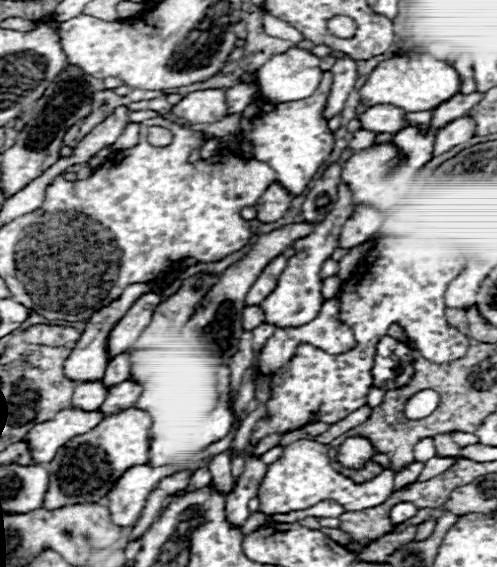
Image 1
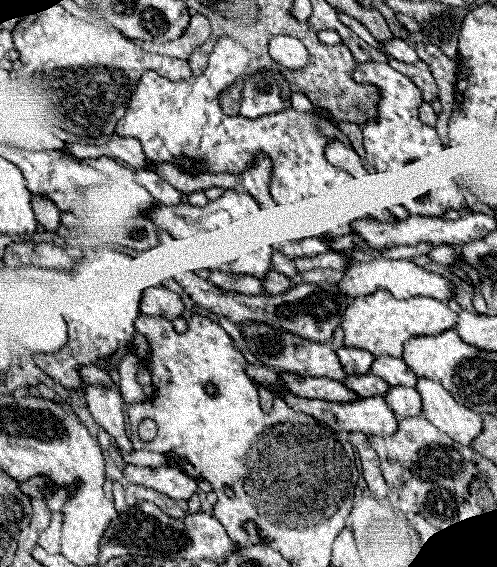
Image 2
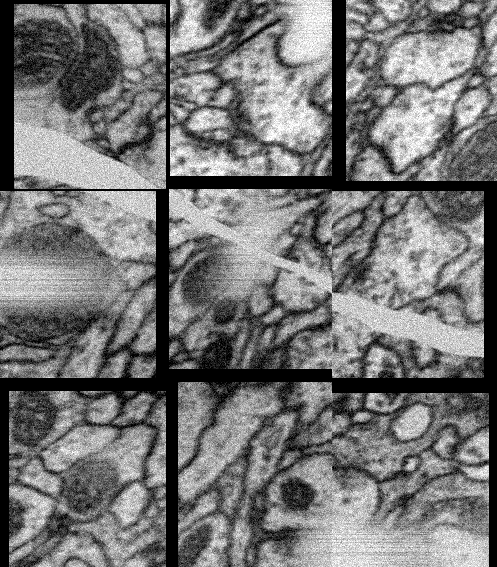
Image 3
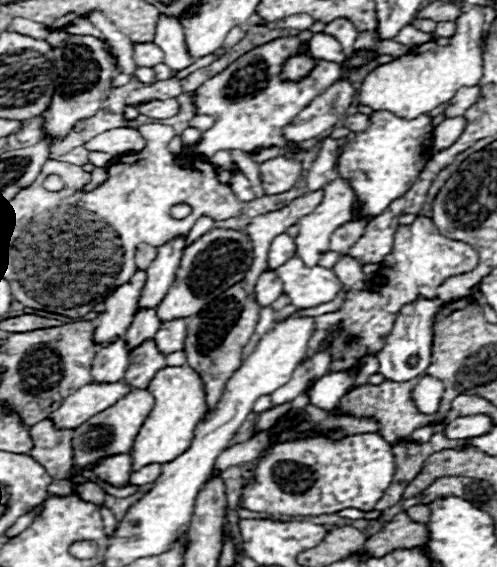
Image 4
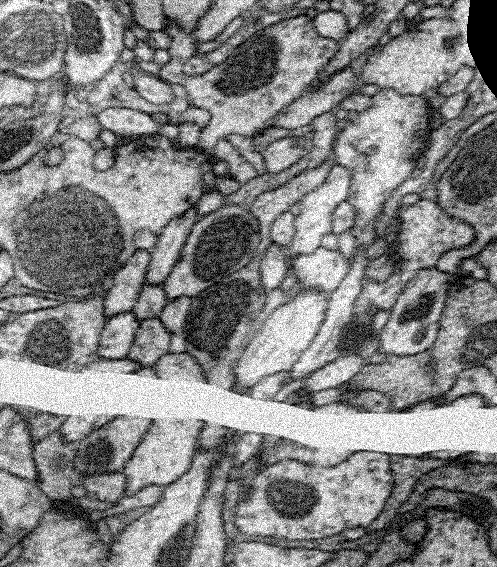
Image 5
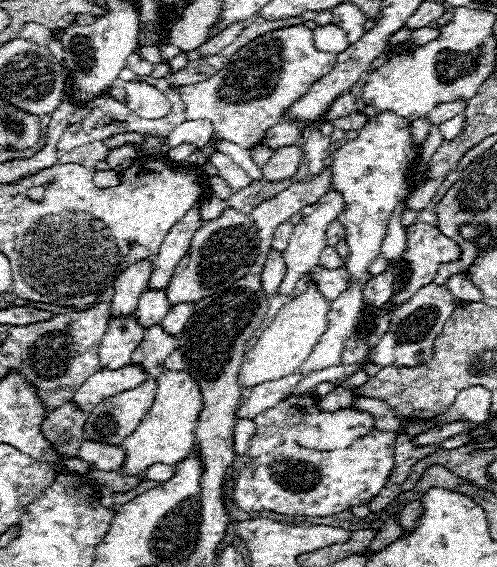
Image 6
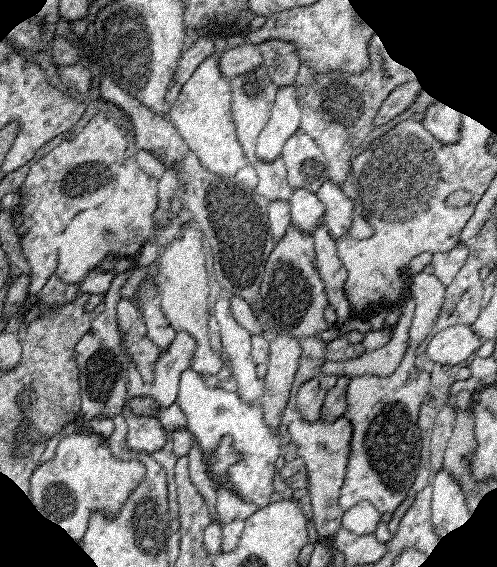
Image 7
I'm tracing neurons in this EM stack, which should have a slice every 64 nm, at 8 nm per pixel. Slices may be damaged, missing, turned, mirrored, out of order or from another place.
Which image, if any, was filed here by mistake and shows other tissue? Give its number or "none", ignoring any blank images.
none

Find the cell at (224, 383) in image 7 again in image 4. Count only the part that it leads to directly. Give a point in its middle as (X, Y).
(346, 236)

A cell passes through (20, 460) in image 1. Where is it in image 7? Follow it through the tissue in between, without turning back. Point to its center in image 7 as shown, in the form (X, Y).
(280, 63)

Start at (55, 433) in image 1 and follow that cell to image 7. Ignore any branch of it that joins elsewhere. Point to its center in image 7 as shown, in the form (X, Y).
(282, 122)

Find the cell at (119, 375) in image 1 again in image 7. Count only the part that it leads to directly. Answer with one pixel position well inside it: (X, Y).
(306, 212)

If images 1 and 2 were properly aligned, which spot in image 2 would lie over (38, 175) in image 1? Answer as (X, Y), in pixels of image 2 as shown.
(226, 529)

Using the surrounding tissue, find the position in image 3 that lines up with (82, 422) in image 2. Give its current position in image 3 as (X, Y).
(197, 61)

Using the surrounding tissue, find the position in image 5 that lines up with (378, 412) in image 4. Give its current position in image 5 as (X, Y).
(380, 395)

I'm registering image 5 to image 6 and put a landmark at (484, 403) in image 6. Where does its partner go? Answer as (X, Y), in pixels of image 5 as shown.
(487, 380)

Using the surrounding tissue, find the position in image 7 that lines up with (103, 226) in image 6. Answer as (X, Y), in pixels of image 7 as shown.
(393, 224)

